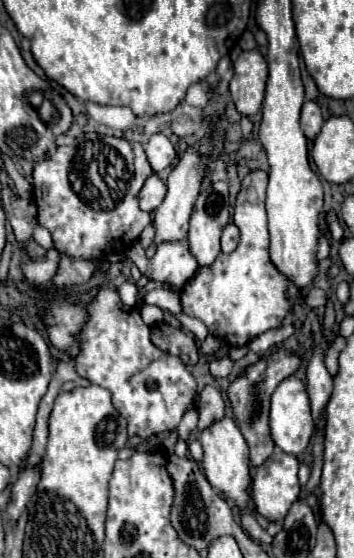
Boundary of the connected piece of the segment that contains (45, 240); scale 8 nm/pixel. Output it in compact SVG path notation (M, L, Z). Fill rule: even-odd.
M37 226L37 228L35 228L33 238L35 238L35 240L41 244L41 246L45 246L45 248L55 248L51 234L49 234L45 228L41 228L41 226Z

